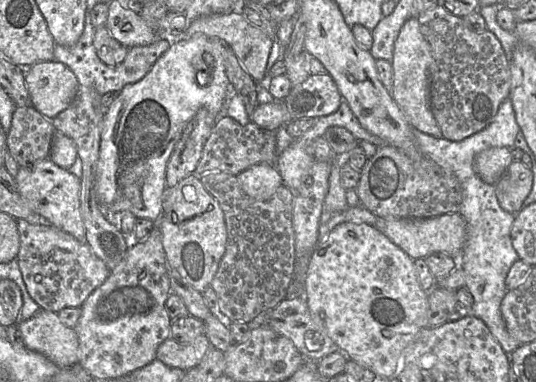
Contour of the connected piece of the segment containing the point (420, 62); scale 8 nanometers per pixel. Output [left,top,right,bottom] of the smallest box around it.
[390,17,443,138]

